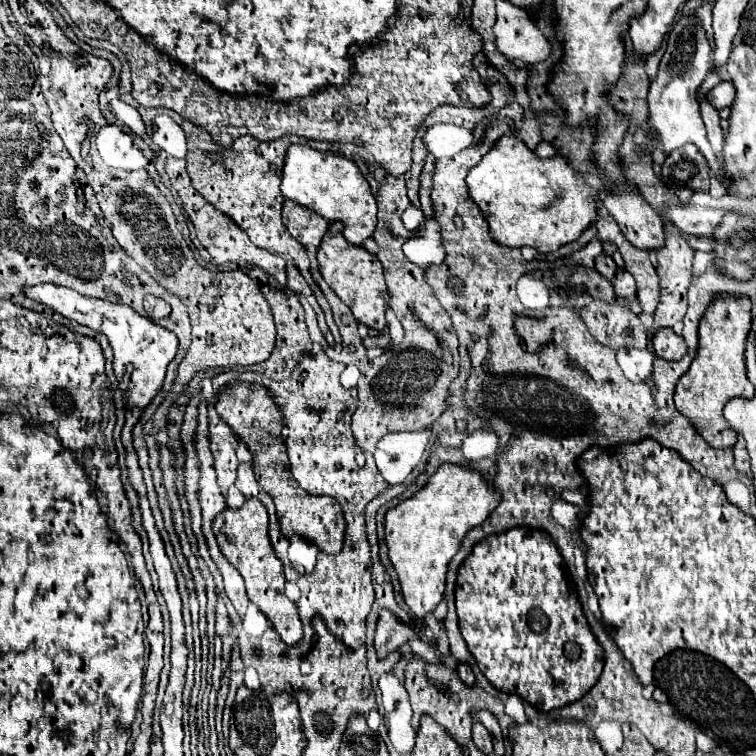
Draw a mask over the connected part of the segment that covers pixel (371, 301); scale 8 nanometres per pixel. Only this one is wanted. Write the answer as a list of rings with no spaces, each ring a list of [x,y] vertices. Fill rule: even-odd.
[[[335,221],[329,223],[327,235],[323,237],[323,243],[319,245],[317,251],[317,261],[319,261],[319,271],[327,285],[335,291],[335,295],[351,307],[355,319],[369,329],[383,331],[385,327],[385,279],[383,279],[383,267],[375,255],[365,251],[363,247],[355,247],[343,239],[343,223]]]

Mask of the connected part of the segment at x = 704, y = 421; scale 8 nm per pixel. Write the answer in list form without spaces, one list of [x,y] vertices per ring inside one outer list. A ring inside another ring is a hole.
[[[717,295],[699,321],[699,347],[689,371],[675,387],[675,407],[689,417],[699,435],[715,449],[737,443],[737,433],[723,417],[723,407],[733,397],[752,398],[754,387],[745,375],[745,339],[751,327],[751,299],[739,295]]]

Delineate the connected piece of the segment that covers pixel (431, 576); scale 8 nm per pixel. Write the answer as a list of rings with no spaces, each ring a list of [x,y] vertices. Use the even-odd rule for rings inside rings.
[[[445,463],[423,489],[387,511],[385,543],[401,583],[401,595],[413,617],[425,617],[439,605],[445,591],[447,565],[457,553],[461,539],[469,529],[487,519],[499,499],[499,493],[495,493],[493,487],[489,489],[487,481],[477,471]]]

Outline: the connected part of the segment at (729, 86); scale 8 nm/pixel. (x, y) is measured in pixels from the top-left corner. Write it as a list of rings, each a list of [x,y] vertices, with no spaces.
[[[719,83],[715,85],[709,93],[707,93],[707,101],[715,107],[715,109],[723,109],[723,107],[729,107],[735,99],[735,87],[733,83]]]

